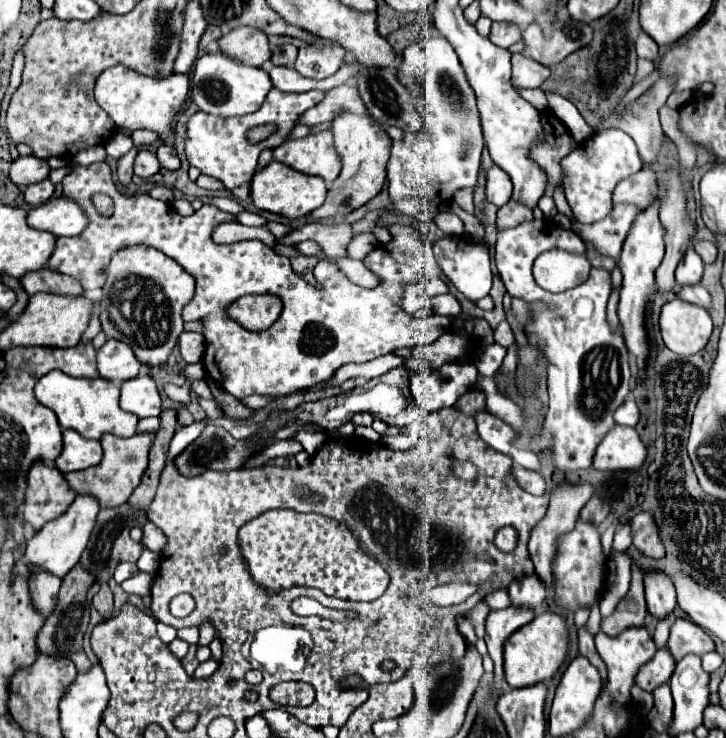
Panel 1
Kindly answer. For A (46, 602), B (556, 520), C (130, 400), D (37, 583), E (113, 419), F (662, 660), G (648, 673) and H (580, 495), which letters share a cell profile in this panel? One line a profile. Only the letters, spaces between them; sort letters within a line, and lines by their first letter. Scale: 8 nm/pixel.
A D
B H
C
E
F G

